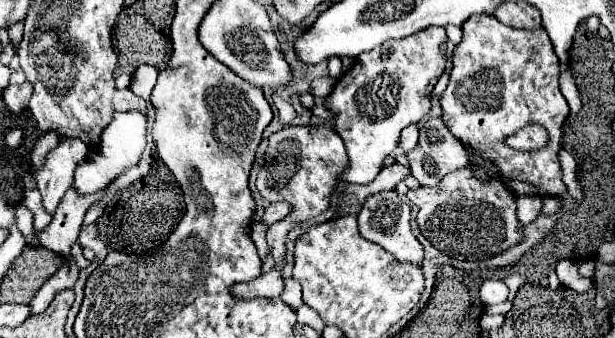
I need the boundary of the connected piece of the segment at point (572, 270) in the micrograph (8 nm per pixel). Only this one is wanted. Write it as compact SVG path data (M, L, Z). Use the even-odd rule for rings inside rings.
M569 259L557 261L555 273L557 273L559 281L561 281L565 287L571 287L571 289L577 291L577 293L585 293L585 291L593 285L591 279L585 279L585 277L579 275L577 263L575 263L575 261L569 261Z

